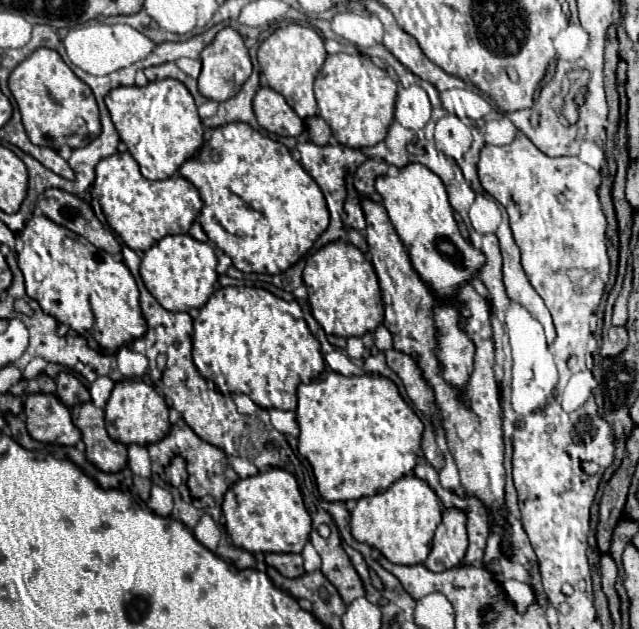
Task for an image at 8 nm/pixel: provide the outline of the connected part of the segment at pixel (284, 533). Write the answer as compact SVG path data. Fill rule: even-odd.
M278 467L238 479L224 495L222 513L232 543L250 553L302 553L312 531L312 519L304 507L294 475Z

